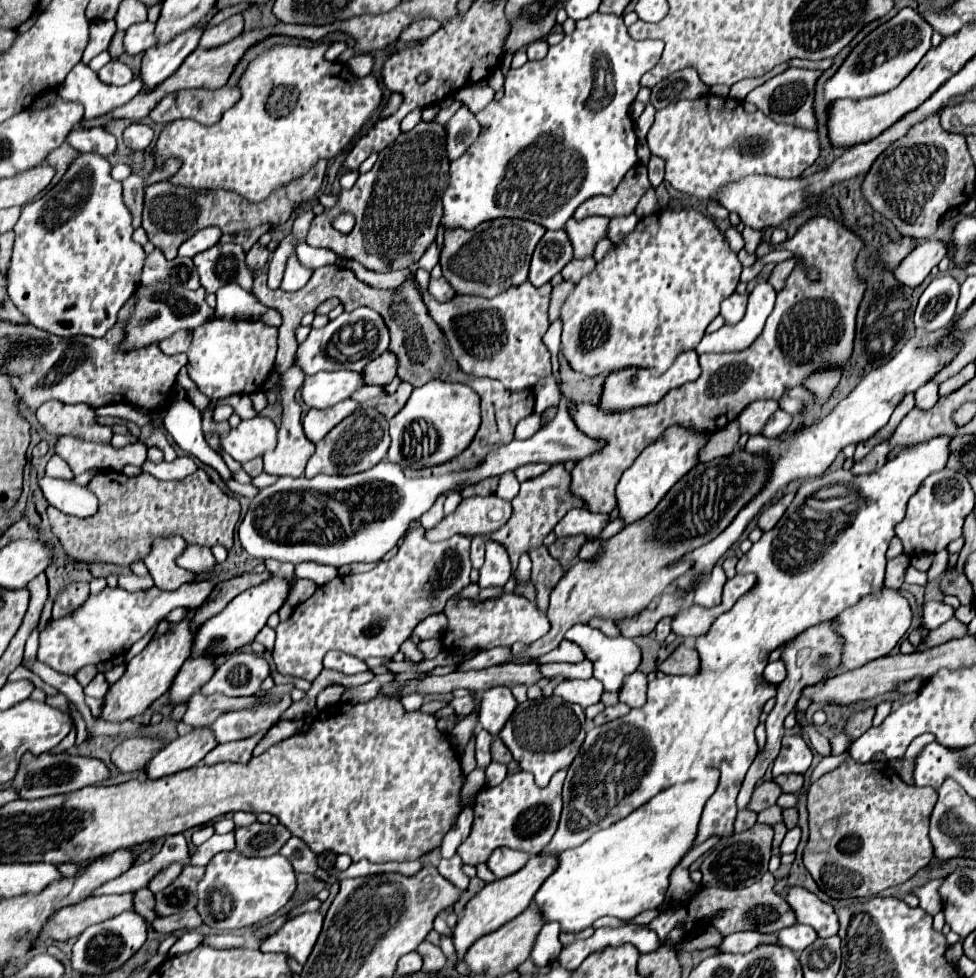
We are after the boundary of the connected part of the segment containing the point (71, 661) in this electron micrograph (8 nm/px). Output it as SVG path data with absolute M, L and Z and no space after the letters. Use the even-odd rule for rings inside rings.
M209 581L186 583L175 591L161 591L150 588L142 592L128 592L122 588L106 586L100 594L88 596L88 600L68 616L52 620L46 630L40 632L38 660L48 664L60 674L74 676L82 666L110 662L112 656L120 656L140 640L156 622L164 620L166 614L178 607L196 608L209 596L213 584Z

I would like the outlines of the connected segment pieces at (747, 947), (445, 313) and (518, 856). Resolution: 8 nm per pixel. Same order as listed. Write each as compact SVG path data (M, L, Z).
M736 932L732 936L724 936L718 944L718 952L722 954L736 954L736 952L750 952L758 944L776 944L774 934L760 934L760 932Z
M416 280L414 284L430 316L446 334L454 360L462 372L500 380L510 392L532 388L540 378L552 374L552 356L542 342L542 336L548 330L550 284L536 288L530 282L524 282L494 298L454 296L444 304L436 302Z
M498 848L492 852L492 856L488 860L488 868L494 872L496 878L506 878L510 874L516 874L520 868L524 868L528 858L530 858L530 854L526 854L526 852Z

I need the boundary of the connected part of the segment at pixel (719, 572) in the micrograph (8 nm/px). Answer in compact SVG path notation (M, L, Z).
M715 565L708 580L702 582L694 594L694 602L698 601L714 601L714 602L704 602L702 606L714 606L718 604L721 599L721 593L723 585L727 580L726 574L720 565Z

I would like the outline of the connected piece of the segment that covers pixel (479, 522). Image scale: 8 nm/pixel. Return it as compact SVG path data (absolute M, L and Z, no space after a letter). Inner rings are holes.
M490 494L486 498L472 496L462 500L458 510L450 516L446 516L438 526L432 530L426 530L426 538L430 542L448 540L454 534L462 536L488 536L496 532L502 524L508 522L512 514L510 502L498 498L496 494Z

